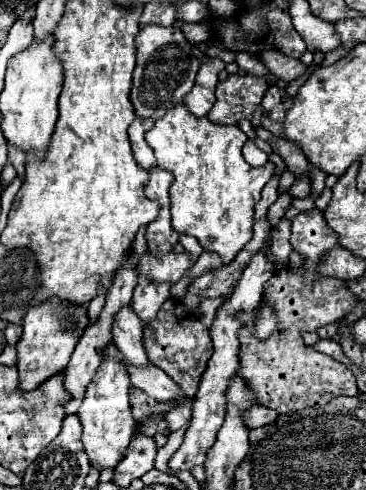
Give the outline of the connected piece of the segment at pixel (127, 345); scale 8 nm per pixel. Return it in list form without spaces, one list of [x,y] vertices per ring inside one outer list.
[[[121,309],[121,313],[115,317],[113,343],[125,357],[127,365],[133,365],[133,367],[149,365],[149,359],[143,347],[141,321],[137,321],[137,315],[131,309]]]

